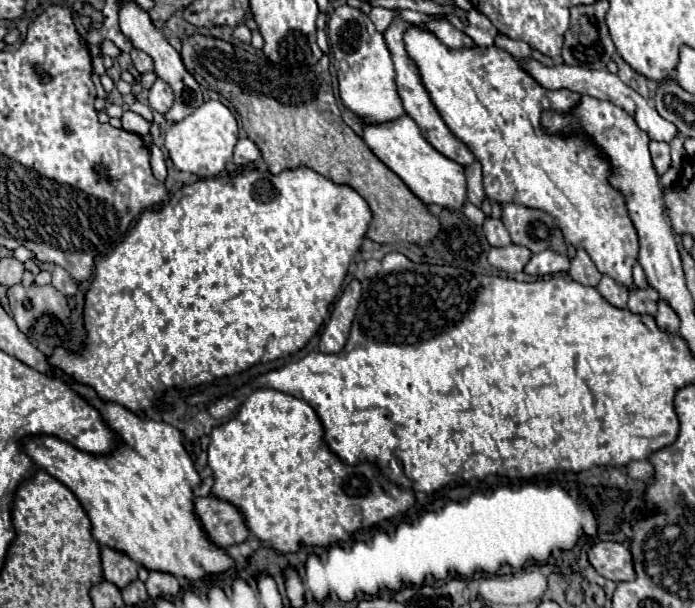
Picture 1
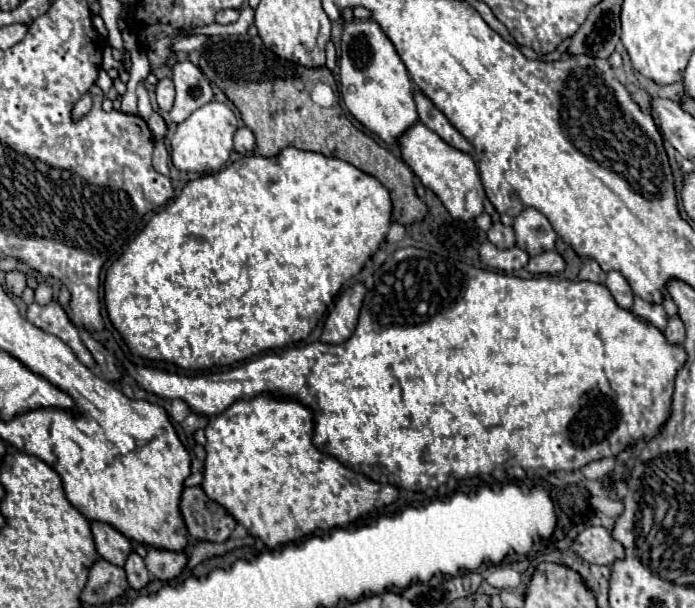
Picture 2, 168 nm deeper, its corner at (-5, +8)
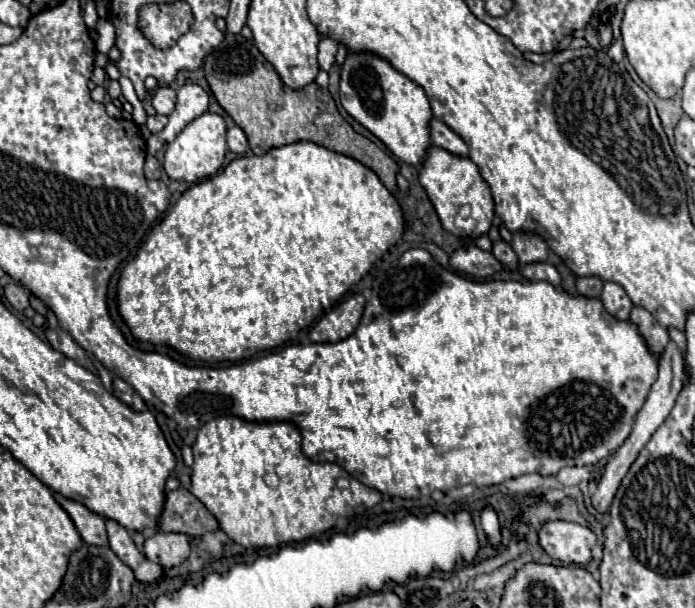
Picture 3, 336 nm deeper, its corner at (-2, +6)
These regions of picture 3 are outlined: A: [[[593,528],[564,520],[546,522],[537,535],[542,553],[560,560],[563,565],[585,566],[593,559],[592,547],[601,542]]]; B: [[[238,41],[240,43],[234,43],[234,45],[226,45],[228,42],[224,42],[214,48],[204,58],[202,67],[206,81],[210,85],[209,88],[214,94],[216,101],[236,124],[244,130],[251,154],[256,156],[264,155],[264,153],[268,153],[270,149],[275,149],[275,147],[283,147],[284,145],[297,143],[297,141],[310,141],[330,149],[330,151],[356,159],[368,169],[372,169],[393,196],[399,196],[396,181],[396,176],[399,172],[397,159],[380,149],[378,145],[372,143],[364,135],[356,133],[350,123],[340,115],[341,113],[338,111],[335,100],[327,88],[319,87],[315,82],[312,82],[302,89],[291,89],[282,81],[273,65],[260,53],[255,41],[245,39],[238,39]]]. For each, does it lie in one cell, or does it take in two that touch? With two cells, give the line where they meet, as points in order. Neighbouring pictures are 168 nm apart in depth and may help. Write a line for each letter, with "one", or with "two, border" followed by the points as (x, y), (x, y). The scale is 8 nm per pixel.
A: one
B: one

